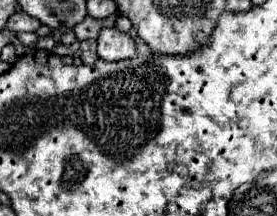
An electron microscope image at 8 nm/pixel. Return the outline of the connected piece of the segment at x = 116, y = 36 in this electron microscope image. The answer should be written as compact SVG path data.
M102 28L96 54L104 62L118 62L118 60L134 58L136 56L134 40L116 28Z

